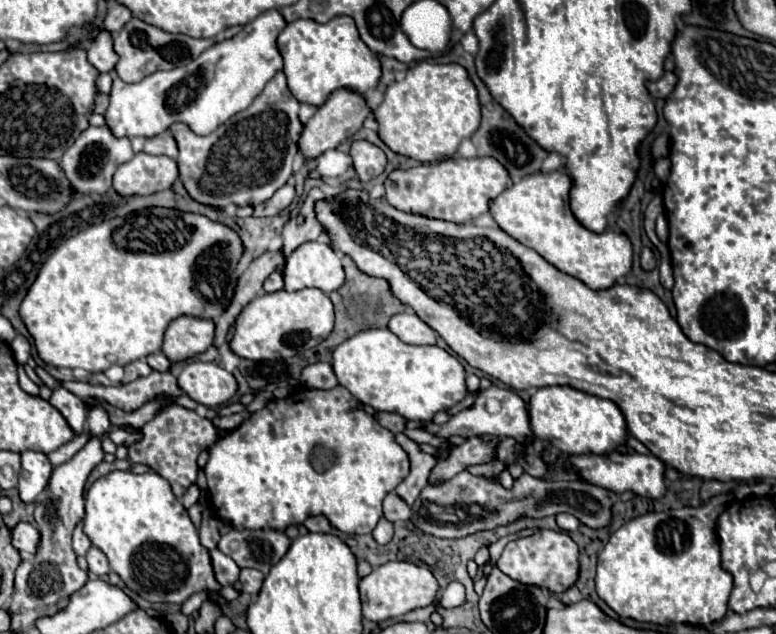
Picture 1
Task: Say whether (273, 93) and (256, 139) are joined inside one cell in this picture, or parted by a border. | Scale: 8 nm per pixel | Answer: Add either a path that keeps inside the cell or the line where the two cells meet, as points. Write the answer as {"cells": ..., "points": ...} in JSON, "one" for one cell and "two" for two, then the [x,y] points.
{"cells":"one","points":[[266,116]]}

